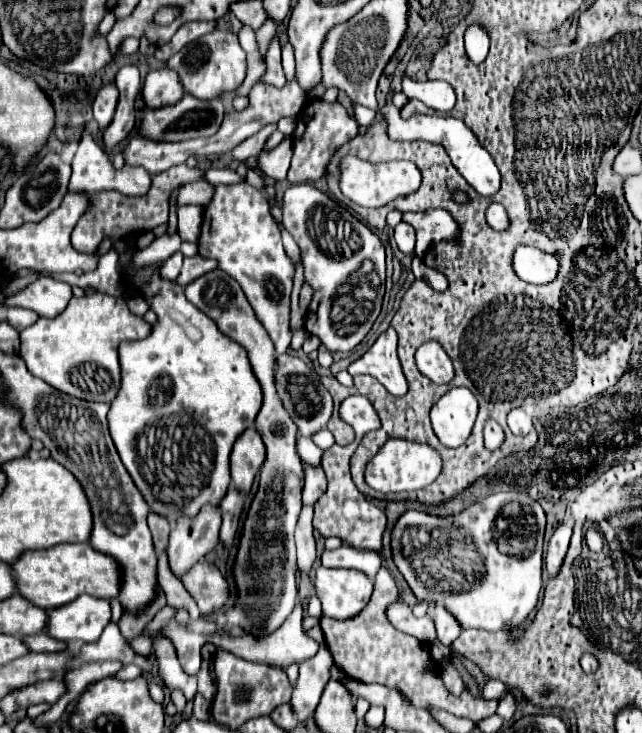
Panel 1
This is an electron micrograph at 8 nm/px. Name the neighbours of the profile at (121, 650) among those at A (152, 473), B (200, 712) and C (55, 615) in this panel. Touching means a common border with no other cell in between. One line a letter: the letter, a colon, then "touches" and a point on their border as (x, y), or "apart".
A: apart
B: apart
C: touches (99, 636)

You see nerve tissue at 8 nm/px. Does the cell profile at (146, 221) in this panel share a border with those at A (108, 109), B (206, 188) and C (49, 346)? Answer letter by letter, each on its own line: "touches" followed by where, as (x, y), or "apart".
A: apart
B: touches (190, 182)
C: apart

